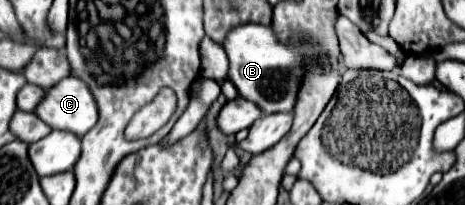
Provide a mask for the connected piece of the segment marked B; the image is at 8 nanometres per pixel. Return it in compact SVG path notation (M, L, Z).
M255 23L235 27L225 41L229 57L227 79L237 87L239 97L257 103L263 115L293 111L299 83L303 79L305 45L285 45L275 37L271 27Z

